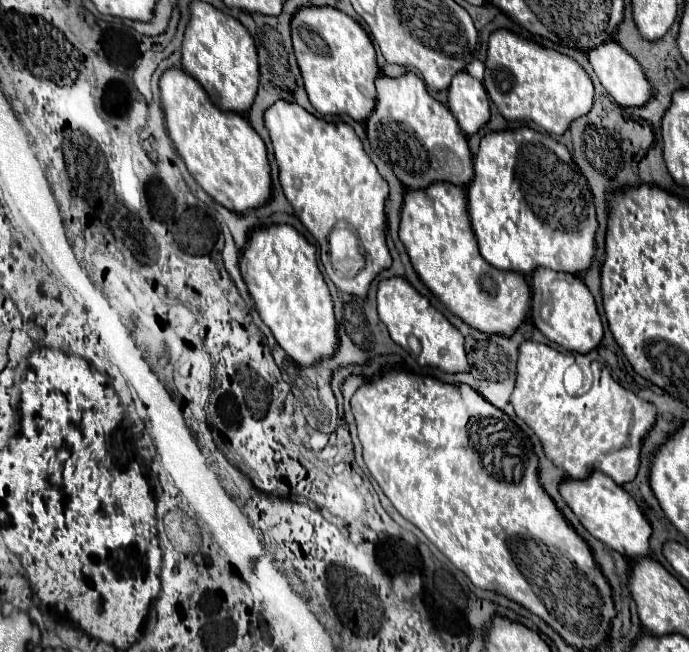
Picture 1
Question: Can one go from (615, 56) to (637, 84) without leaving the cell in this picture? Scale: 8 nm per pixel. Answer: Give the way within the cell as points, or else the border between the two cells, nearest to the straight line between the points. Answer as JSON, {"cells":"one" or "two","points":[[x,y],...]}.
{"cells":"one","points":[[624,79]]}

